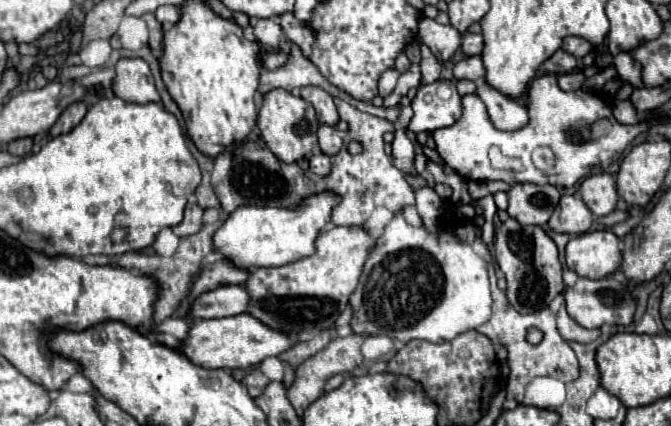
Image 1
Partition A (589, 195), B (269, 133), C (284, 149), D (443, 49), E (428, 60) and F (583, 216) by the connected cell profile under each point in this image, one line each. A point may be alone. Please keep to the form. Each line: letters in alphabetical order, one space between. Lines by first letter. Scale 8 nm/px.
A
B C
D
E
F

